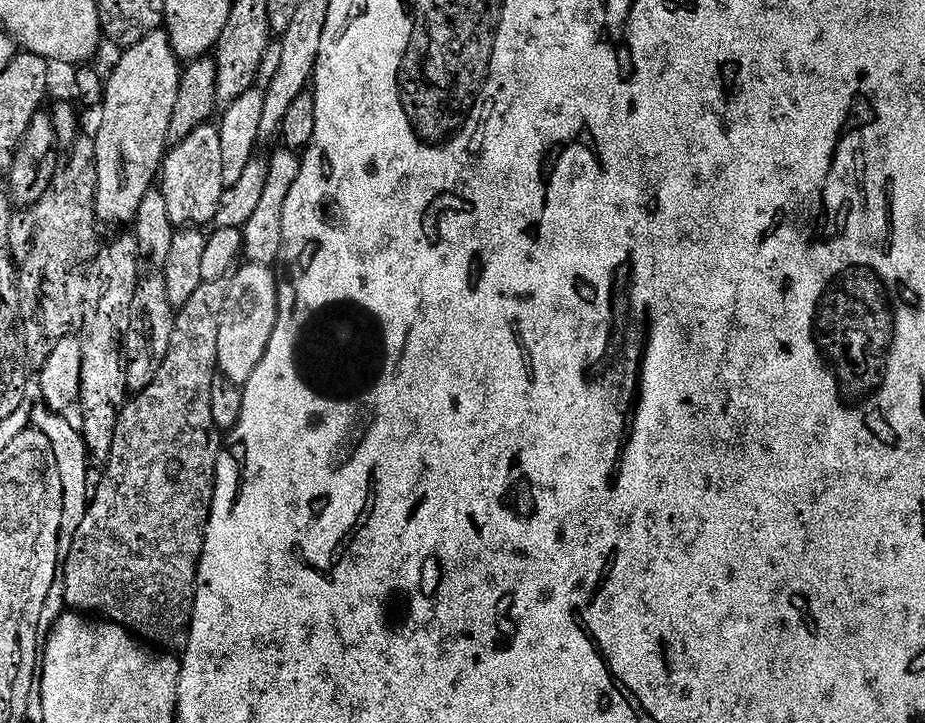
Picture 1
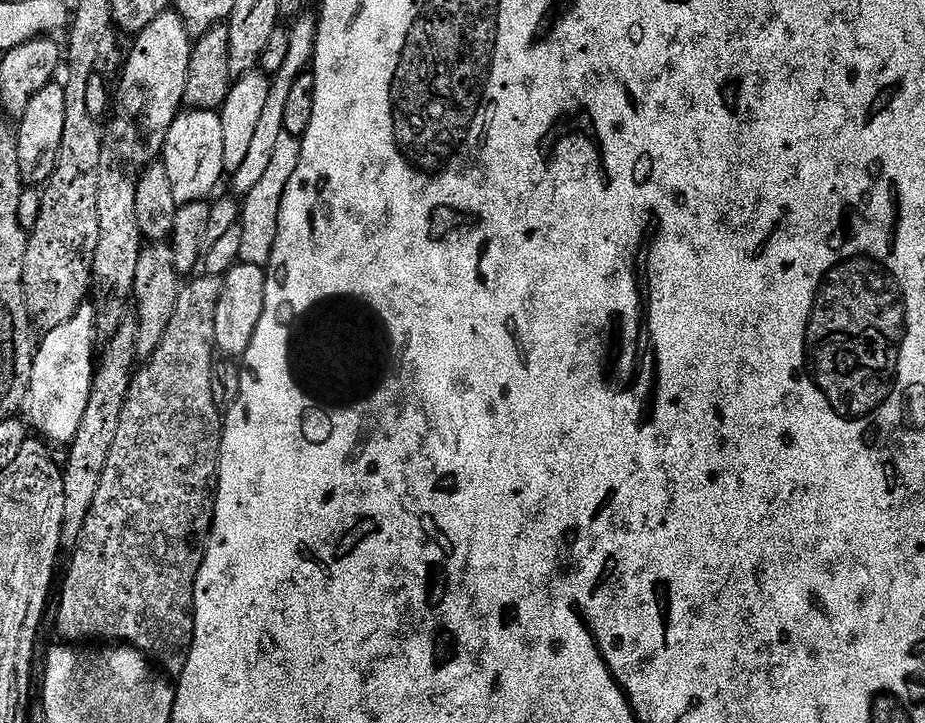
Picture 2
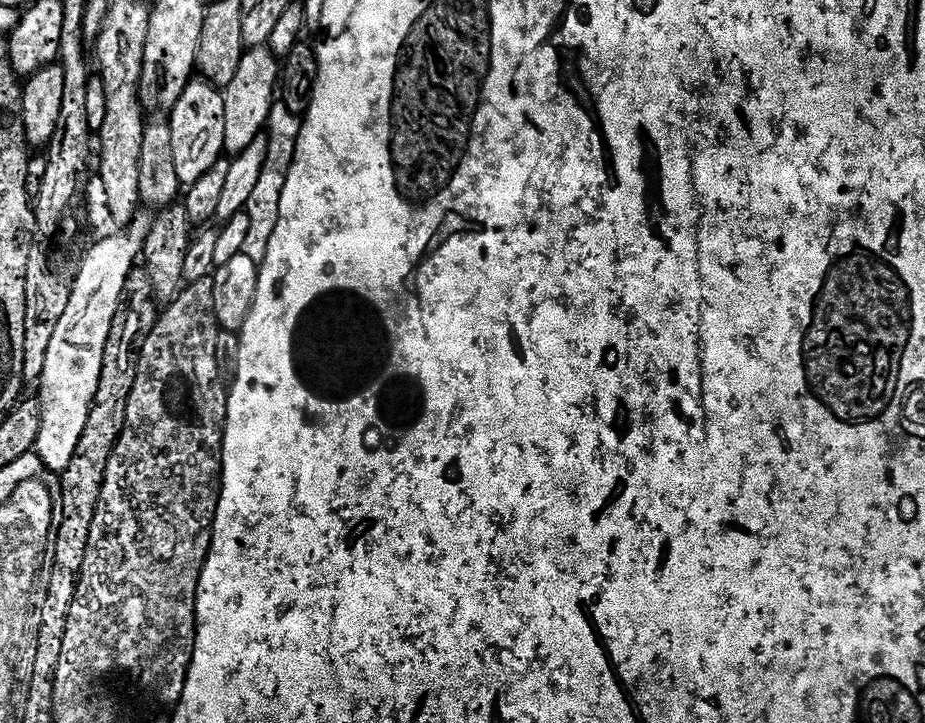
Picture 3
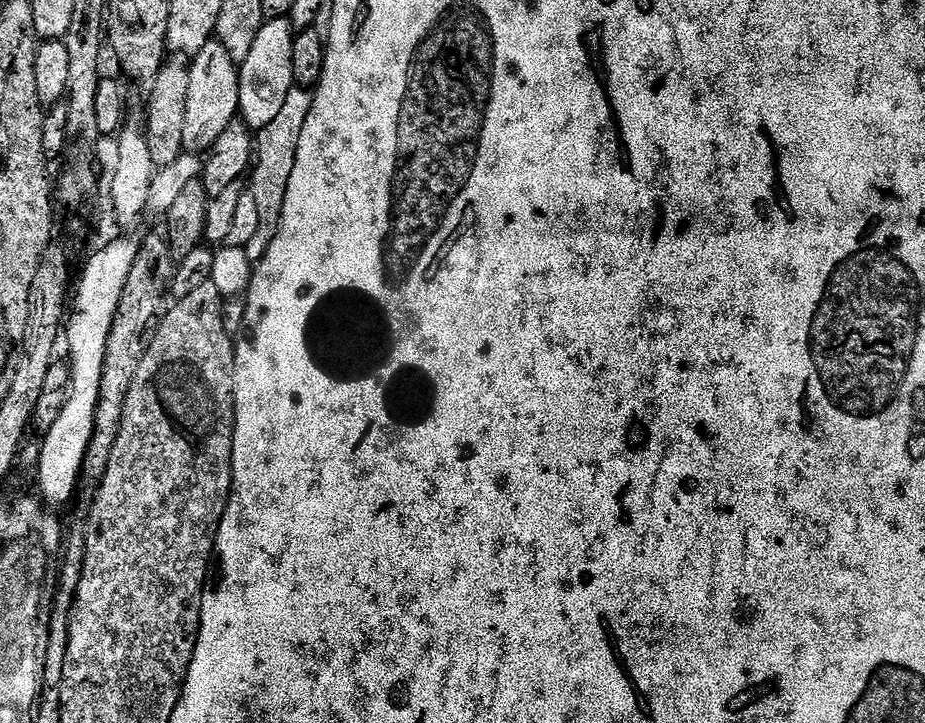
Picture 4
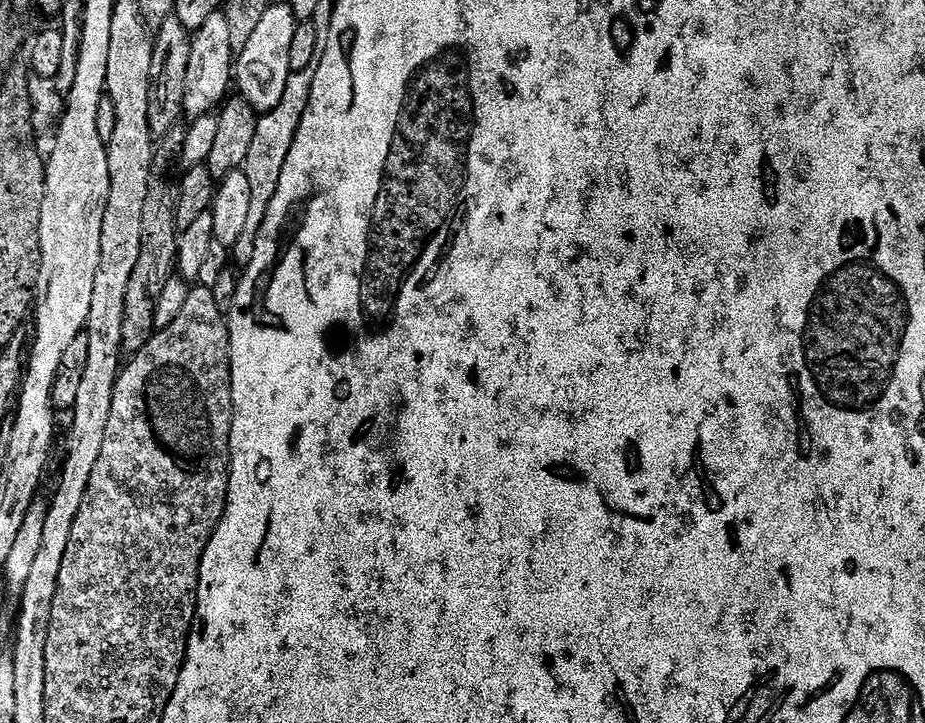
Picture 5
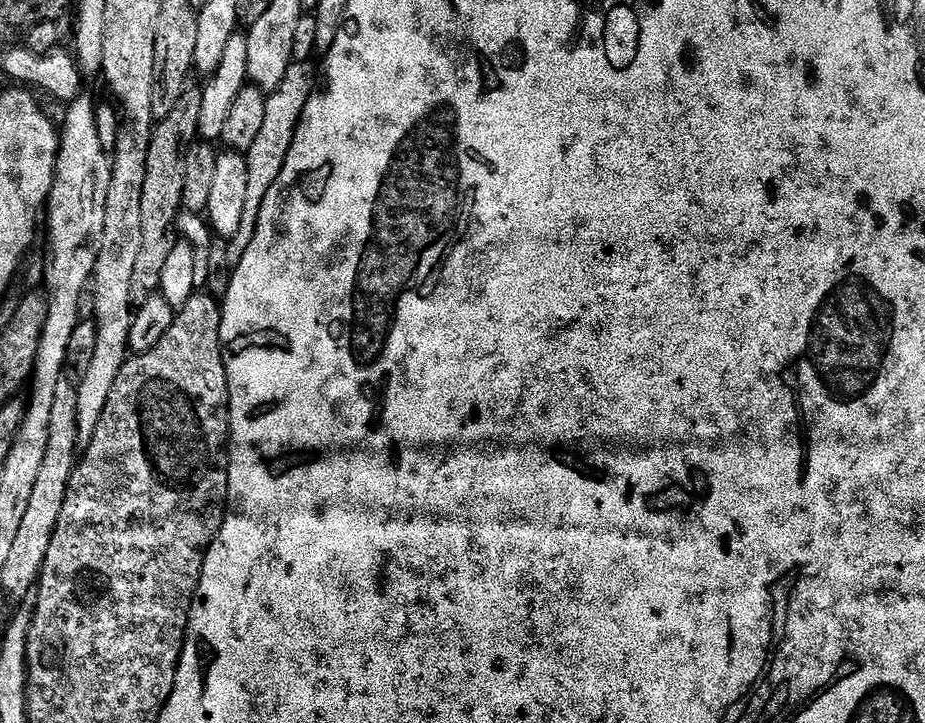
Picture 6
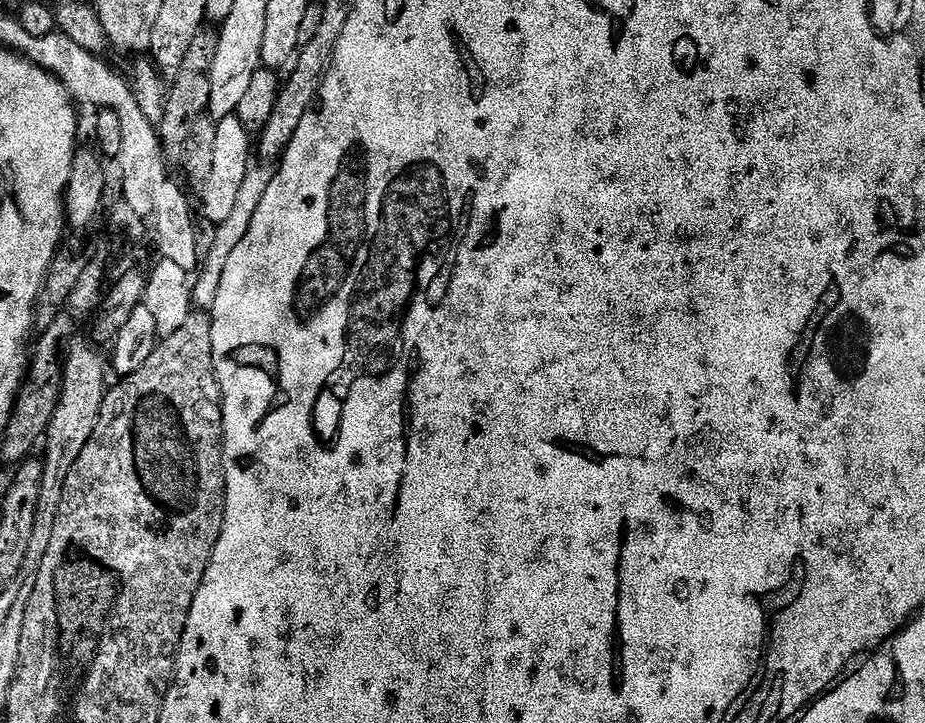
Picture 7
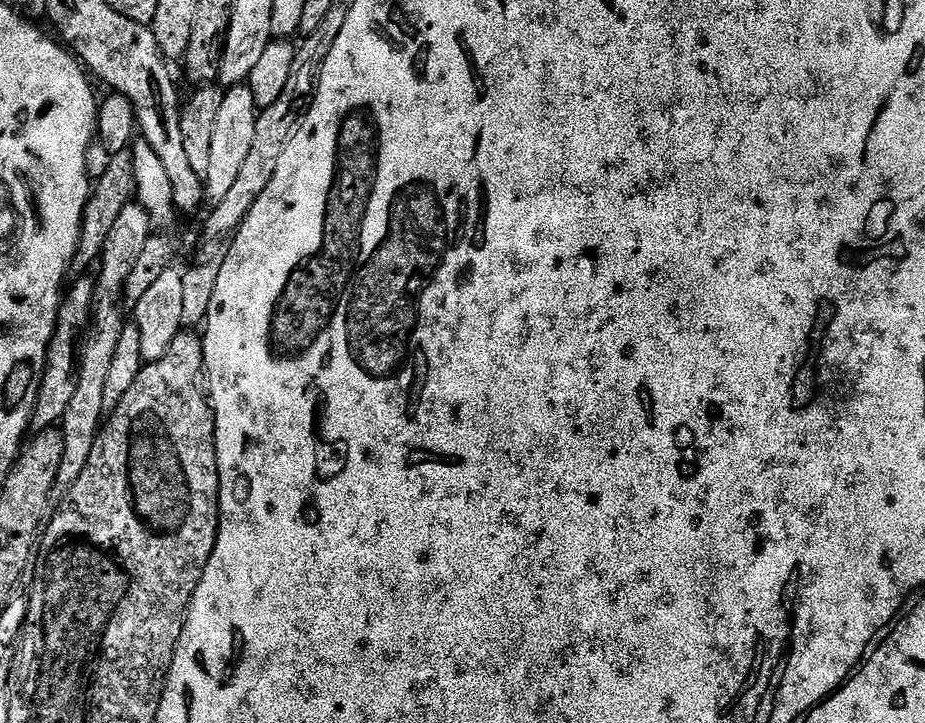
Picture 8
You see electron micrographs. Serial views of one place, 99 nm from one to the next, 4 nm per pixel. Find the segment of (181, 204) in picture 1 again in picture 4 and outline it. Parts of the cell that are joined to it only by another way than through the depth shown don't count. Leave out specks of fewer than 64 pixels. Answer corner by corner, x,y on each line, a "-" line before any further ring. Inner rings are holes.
209,42
188,64
185,117
182,118
180,147
188,154
204,154
213,142
234,122
238,112
237,88
240,77
237,67
228,58
219,42

